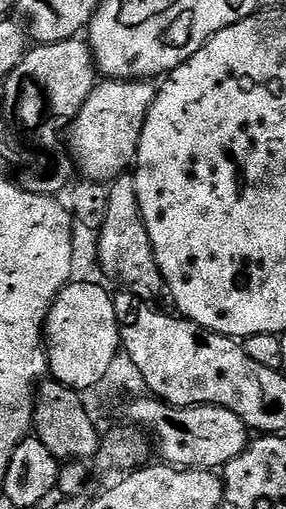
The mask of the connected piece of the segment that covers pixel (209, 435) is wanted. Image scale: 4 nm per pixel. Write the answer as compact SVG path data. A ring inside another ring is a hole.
M149 395L130 400L128 420L142 428L155 439L155 449L161 452L160 460L183 469L208 469L221 471L231 459L235 459L251 440L249 426L235 415L218 405L192 405L179 409L167 405Z

